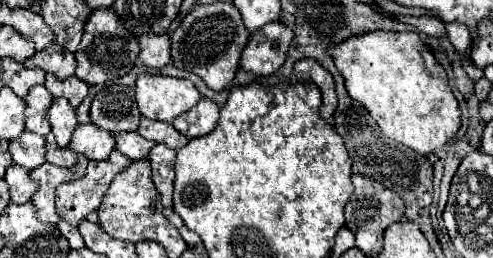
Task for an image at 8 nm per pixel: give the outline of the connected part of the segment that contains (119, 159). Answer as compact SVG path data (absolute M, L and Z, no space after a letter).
M113 149L109 159L105 161L89 161L85 177L57 187L55 201L61 219L69 221L71 225L77 225L81 219L85 219L101 205L101 199L109 189L113 177L129 165L131 161L123 157L123 153L119 153L117 149Z

